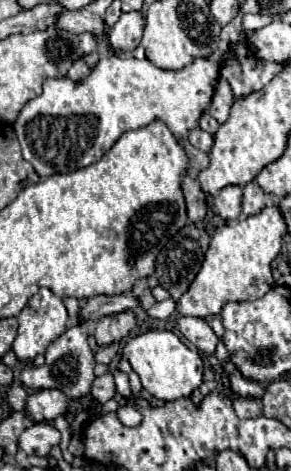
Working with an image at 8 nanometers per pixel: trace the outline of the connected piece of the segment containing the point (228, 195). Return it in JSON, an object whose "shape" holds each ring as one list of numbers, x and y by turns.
{"shape":[[236,185,224,187,216,197,214,197,214,213,220,215,222,219,238,219,242,213,242,189]]}

